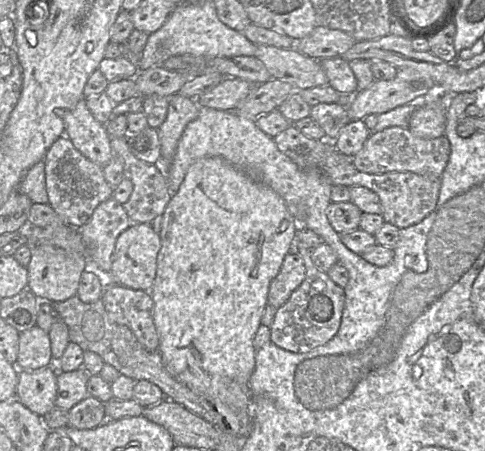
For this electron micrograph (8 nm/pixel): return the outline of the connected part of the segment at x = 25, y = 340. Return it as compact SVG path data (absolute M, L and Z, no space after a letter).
M37 325L21 332L16 367L19 370L35 371L52 365L49 332Z

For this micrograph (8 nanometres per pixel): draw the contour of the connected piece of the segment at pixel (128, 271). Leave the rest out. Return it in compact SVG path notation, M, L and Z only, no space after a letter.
M137 223L123 231L117 238L112 267L108 277L110 282L135 289L150 291L157 271L157 256L161 248L160 234L153 230L150 223Z

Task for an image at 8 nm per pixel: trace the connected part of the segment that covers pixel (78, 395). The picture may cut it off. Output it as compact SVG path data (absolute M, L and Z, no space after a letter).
M83 367L70 372L58 371L55 407L69 411L86 398L88 377L89 374Z

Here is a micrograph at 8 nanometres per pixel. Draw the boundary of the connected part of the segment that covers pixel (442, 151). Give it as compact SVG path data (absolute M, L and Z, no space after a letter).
M393 126L371 133L362 148L352 157L352 162L360 172L369 174L412 172L441 177L450 153L451 146L445 136L424 139L413 135L408 127Z

